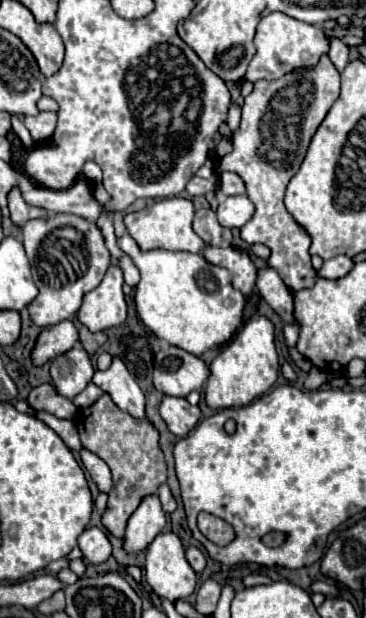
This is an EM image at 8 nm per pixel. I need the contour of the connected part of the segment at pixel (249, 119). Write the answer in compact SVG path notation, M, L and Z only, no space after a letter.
M322 55L310 69L296 69L276 81L256 81L254 91L244 99L242 121L232 135L234 151L220 161L220 171L232 171L246 183L248 199L256 205L254 217L242 227L242 239L252 243L264 243L272 255L268 265L274 267L286 287L300 291L316 283L316 271L310 263L310 235L296 223L296 219L284 207L284 191L288 181L298 173L304 161L306 149L318 125L340 95L340 71Z

